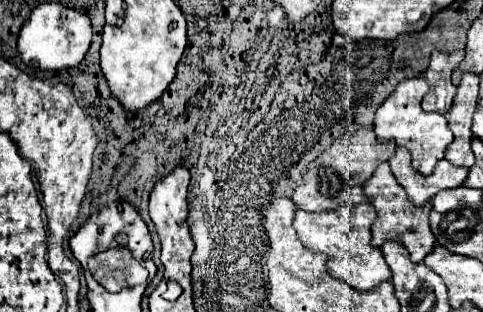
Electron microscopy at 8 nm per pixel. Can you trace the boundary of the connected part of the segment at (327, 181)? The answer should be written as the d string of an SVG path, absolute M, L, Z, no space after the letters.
M371 130L335 142L329 150L325 150L325 154L321 154L321 158L317 158L317 162L313 162L313 166L309 166L303 184L293 194L293 202L305 212L327 212L337 210L337 206L343 202L361 202L359 198L363 198L363 184L369 180L369 176L373 176L381 162L387 162L395 154L395 148L397 146L393 146L393 142L377 142Z

